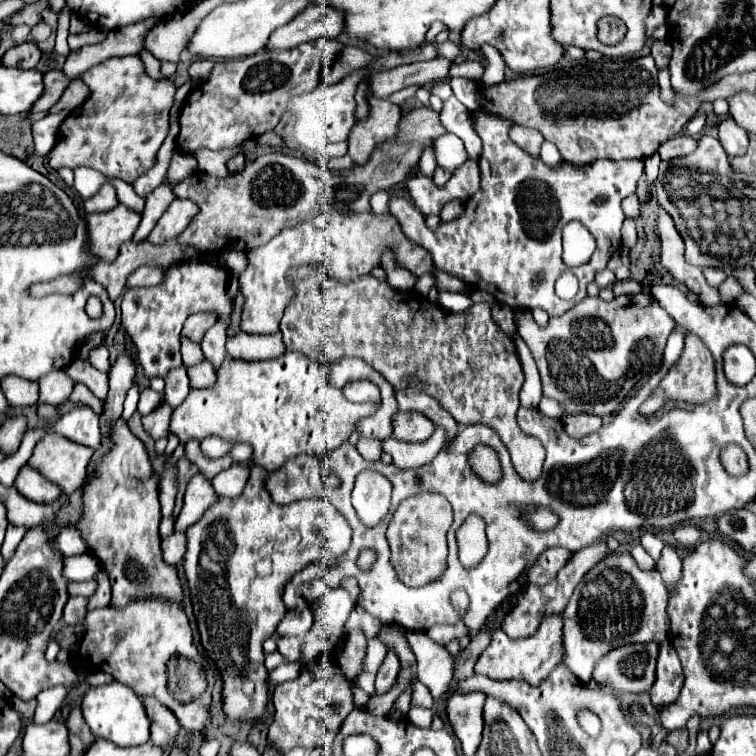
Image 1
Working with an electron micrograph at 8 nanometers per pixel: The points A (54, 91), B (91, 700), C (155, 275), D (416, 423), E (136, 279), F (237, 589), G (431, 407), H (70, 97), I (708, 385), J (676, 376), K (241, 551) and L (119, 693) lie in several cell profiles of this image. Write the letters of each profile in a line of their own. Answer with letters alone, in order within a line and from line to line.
A
B L
C E
D
F K
G
H
I J

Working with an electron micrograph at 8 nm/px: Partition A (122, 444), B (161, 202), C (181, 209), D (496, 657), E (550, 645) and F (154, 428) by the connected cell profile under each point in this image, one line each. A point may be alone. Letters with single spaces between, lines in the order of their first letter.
A
B
C
D E
F

